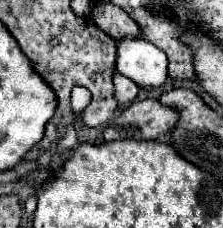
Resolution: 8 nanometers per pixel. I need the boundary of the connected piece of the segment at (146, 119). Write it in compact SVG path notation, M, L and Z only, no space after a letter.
M156 99L134 101L132 107L124 109L120 117L112 119L108 127L104 127L104 141L116 139L134 139L148 141L158 135L168 133L178 121L178 113Z

